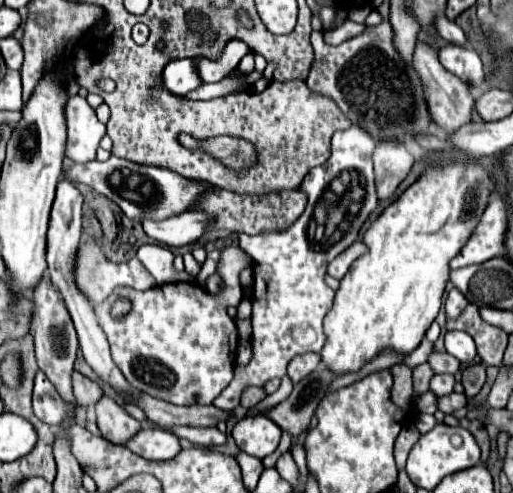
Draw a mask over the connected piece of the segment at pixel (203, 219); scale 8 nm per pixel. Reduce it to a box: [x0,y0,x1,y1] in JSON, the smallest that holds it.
[142,210,212,246]

